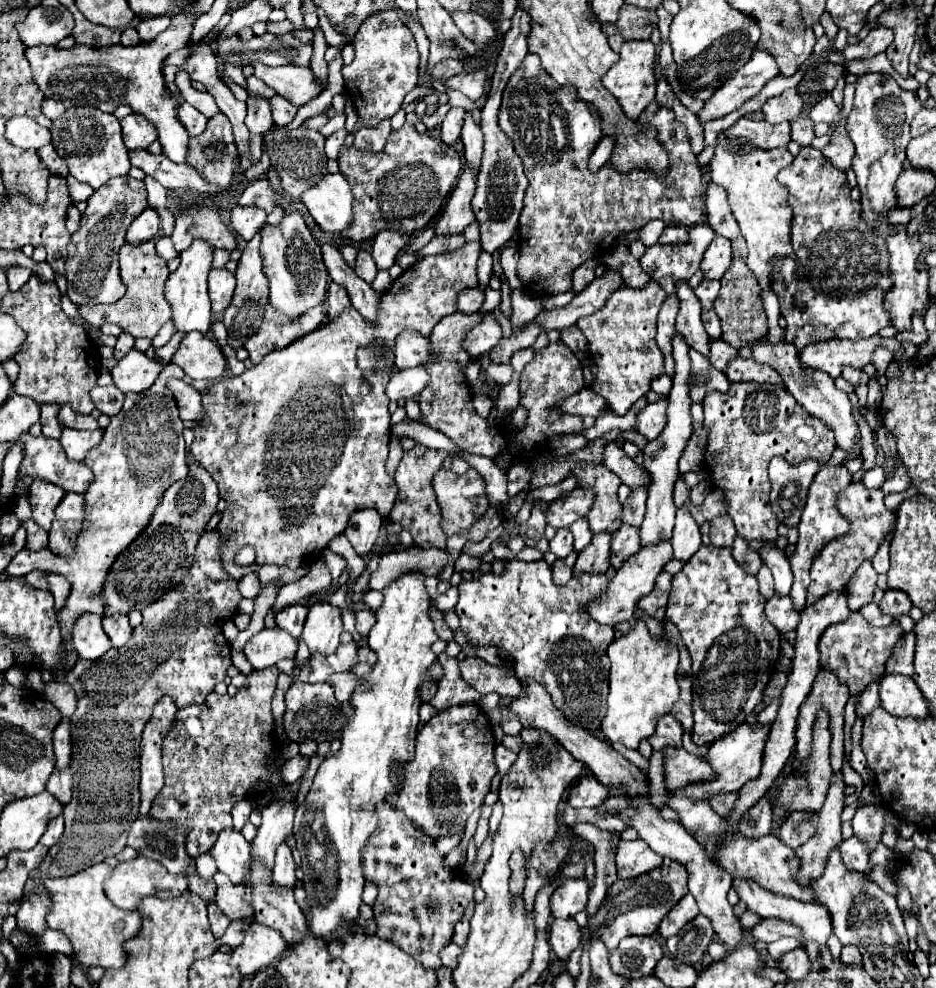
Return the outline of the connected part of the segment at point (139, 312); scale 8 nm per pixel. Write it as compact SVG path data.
M149 240L143 244L123 244L119 254L119 270L121 270L121 280L127 286L123 300L117 300L115 304L109 304L107 308L79 306L79 312L93 326L103 326L111 322L121 326L123 332L131 334L133 338L153 340L159 328L171 318L171 304L167 304L167 298L165 298L165 280L169 278L169 268L165 260L157 256L155 244Z

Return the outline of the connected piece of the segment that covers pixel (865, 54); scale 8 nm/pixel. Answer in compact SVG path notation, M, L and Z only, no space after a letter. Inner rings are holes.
M871 28L871 32L857 44L849 44L841 54L845 60L855 58L871 58L879 52L885 52L885 48L893 42L893 32L889 28Z

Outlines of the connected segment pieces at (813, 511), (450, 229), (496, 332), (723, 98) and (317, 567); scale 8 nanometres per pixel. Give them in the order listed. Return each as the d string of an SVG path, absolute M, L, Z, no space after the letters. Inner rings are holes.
M823 464L809 488L809 496L807 496L807 504L803 508L801 514L801 522L799 522L799 540L797 546L789 558L791 562L791 570L793 570L793 588L789 592L789 596L793 598L795 608L803 610L805 608L805 594L807 594L807 586L809 586L809 566L813 562L813 558L825 548L827 542L831 542L837 536L847 534L849 528L849 520L835 508L835 500L839 496L839 490L847 488L847 484L851 484L851 474L843 468L843 464L837 466L829 466Z
M465 166L455 190L449 196L443 216L435 222L437 234L461 234L463 228L475 220L475 214L471 212L475 178L477 178L475 170L471 166Z
M487 312L483 320L467 334L463 348L477 358L477 354L489 352L499 340L501 340L501 326L497 318L491 312Z
M755 50L751 60L735 76L723 82L723 86L719 86L709 100L705 100L703 110L697 112L697 118L701 120L701 124L705 124L709 120L723 118L733 110L739 110L775 76L779 76L775 58L767 54L767 50Z
M317 560L311 566L309 574L303 576L299 582L285 584L285 586L279 588L277 600L271 606L271 612L277 614L277 612L281 612L283 608L287 608L291 604L309 604L311 600L321 598L329 590L329 586L331 586L329 570L321 560Z

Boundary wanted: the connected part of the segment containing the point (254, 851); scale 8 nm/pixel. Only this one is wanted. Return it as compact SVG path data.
M267 804L265 808L259 808L259 812L263 822L257 830L255 840L251 842L251 856L271 870L277 846L293 828L295 808L293 804Z

